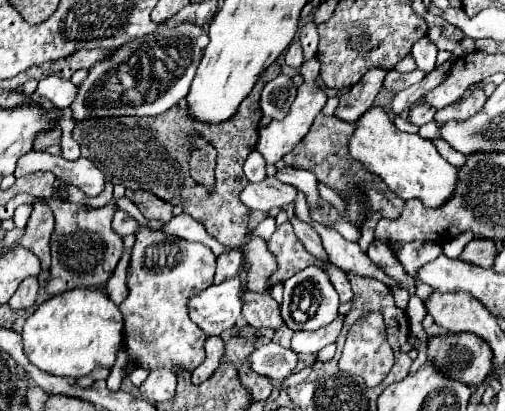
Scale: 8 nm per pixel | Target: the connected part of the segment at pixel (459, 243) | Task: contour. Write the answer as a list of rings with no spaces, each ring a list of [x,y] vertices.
[[[463,232],[463,236],[459,236],[459,238],[455,236],[453,240],[445,242],[445,244],[443,244],[443,252],[445,252],[449,258],[459,258],[461,250],[465,248],[465,244],[471,242],[471,240],[475,240],[475,238],[481,238],[481,236],[475,236],[473,232]]]

